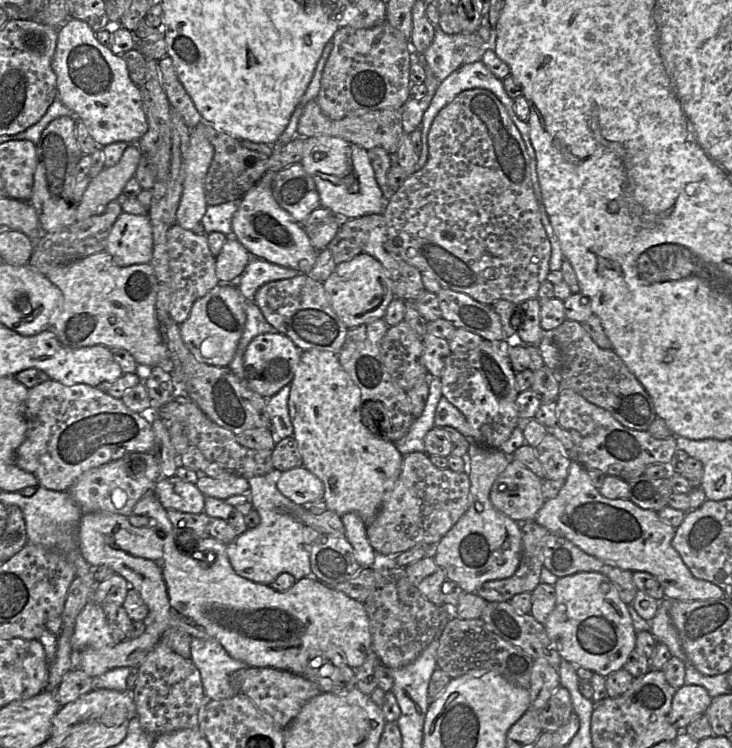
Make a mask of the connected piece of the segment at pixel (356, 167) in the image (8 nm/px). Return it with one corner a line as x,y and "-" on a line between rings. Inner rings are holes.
308,137
304,138
300,163
315,182
320,207
330,209
340,218
384,214
387,200
376,182
366,149
338,137

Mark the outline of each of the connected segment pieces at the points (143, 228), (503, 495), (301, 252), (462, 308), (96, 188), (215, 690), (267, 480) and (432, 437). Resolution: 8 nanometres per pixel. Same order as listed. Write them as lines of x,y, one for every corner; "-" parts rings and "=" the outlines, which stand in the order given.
121,212
109,233
105,251
118,266
149,263
153,234
148,214
=
510,459
489,494
492,505
518,523
534,520
545,502
542,481
519,461
=
267,171
241,198
232,219
233,236
245,246
252,257
265,259
277,265
298,270
302,274
308,274
316,263
318,252
312,246
310,237
301,223
275,201
272,193
275,173
=
441,288
436,294
442,318
456,328
473,332
488,341
505,340
500,317
491,305
446,288
=
130,144
116,165
105,167
93,178
77,205
76,220
98,214
110,201
116,200
135,175
140,158
141,152
137,145
=
193,638
190,659
200,672
206,700
224,700
238,694
230,676
247,666
231,657
219,642
=
254,476
248,482
248,496
260,516
260,523
226,545
227,555
235,572
263,585
270,585
282,573
291,574
296,581
311,576
309,547
303,544
302,538
304,525
283,510
283,507
295,506
295,503
279,492
275,476
=
434,426
430,429
424,437
424,452
412,452
403,456
401,473
394,484
393,488
385,493
381,506
378,510
376,518
374,521
366,526
366,534
370,545
376,552
380,559
390,559
416,545
436,545
440,539
450,530
450,528
460,519
460,517
466,512
469,506
469,492
470,492
470,481
467,472
455,472
450,468
437,468
434,466
429,459
429,455
439,455
443,457
448,457
451,453
453,442
450,440
447,432
443,427

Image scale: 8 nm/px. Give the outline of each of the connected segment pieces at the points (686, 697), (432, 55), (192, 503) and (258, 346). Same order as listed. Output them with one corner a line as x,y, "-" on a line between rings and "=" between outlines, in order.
684,684
672,699
668,720
682,732
690,722
704,715
711,701
712,697
702,686
=
438,26
431,45
421,55
423,62
442,82
461,66
482,60
487,47
487,42
477,31
473,34
446,34
=
161,477
153,491
165,510
177,510
184,513
204,512
205,496
191,482
176,477
=
265,333
256,336
247,346
243,356
247,386
265,399
269,399
285,385
291,383
302,352
282,333

